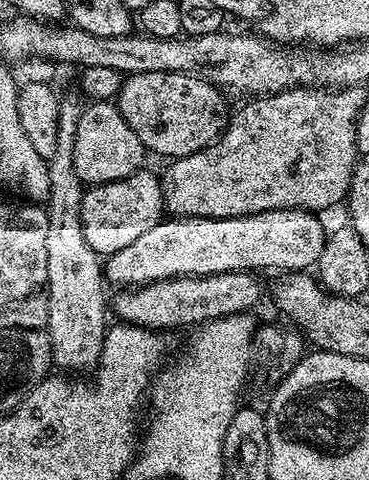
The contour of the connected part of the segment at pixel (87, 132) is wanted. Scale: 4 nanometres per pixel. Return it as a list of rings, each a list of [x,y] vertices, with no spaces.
[[[112,101],[93,102],[82,109],[79,128],[75,132],[75,172],[79,172],[82,184],[101,186],[105,182],[123,180],[142,169],[146,165],[145,158],[147,151],[144,144],[139,136],[135,136],[135,132],[131,132],[131,124],[127,124],[116,104]]]

